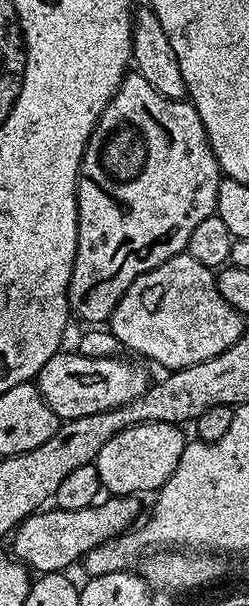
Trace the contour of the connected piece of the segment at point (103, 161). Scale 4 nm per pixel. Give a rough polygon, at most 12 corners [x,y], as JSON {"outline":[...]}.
{"outline":[[127,74],[78,170],[70,310],[109,320],[224,178],[200,113]]}

